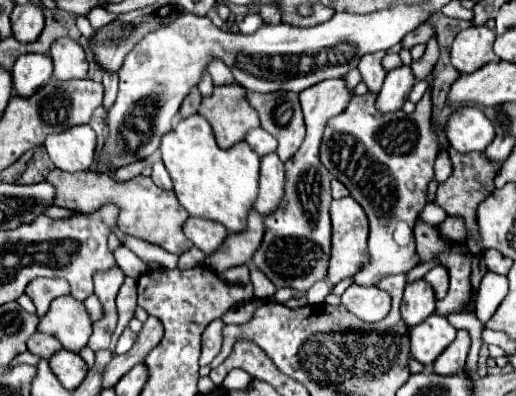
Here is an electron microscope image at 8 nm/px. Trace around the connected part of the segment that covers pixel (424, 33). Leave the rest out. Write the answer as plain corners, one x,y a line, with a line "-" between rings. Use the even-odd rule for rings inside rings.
421,24
417,30
413,30
413,32
409,32
403,40
401,40
401,46
403,48
413,48
415,44
425,44
425,42
429,42
429,38
433,36
433,28
429,26
429,24

